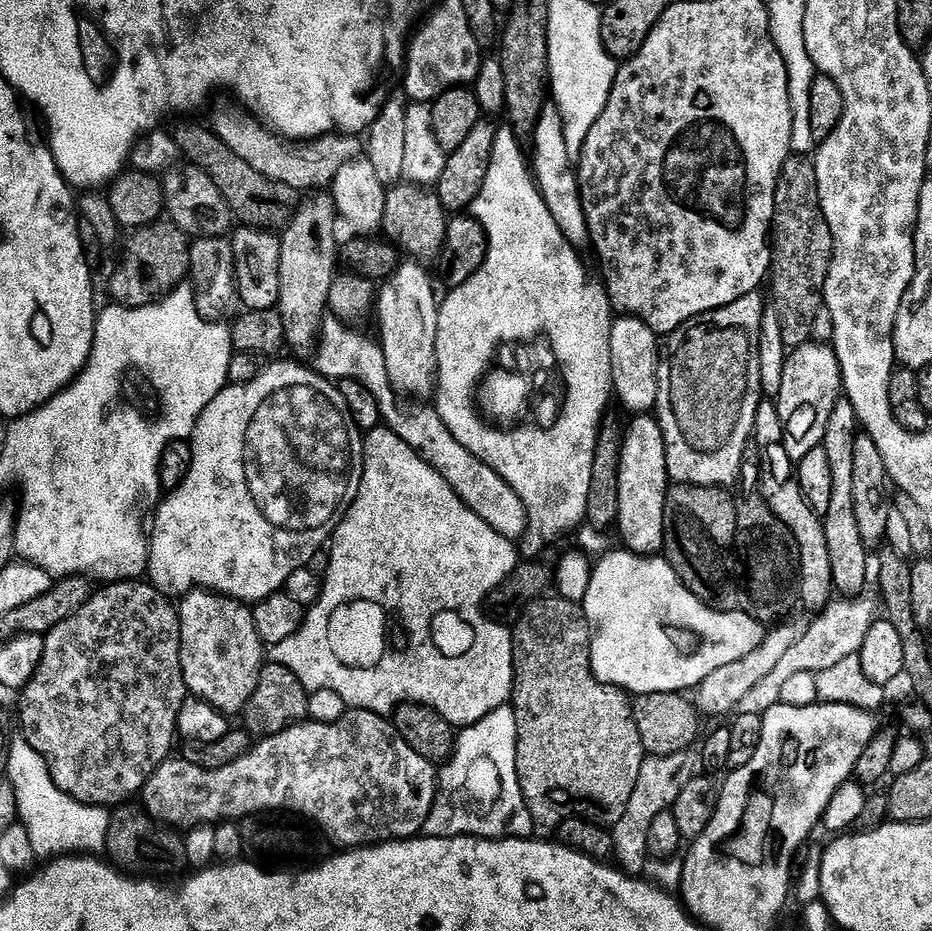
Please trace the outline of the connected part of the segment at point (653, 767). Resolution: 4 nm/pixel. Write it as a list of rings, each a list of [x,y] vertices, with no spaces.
[[[689,750],[670,754],[669,756],[648,756],[642,762],[642,770],[638,770],[638,786],[634,786],[634,794],[630,794],[630,802],[626,806],[626,814],[614,825],[612,837],[616,843],[614,860],[627,875],[639,877],[650,859],[648,854],[648,835],[650,825],[658,814],[669,811],[678,798],[678,794],[701,771],[701,757]]]

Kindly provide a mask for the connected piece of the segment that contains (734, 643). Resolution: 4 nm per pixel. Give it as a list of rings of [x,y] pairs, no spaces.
[[[619,550],[620,552],[605,551],[599,557],[600,561],[595,561],[592,569],[592,577],[590,578],[590,590],[586,590],[586,598],[582,602],[582,607],[588,625],[592,631],[592,673],[604,684],[613,684],[615,688],[623,688],[629,694],[636,696],[645,696],[646,694],[654,694],[655,692],[679,692],[687,693],[689,690],[699,688],[700,683],[706,678],[710,678],[710,674],[714,674],[714,670],[722,670],[722,666],[730,666],[730,662],[738,662],[742,658],[746,658],[746,654],[750,654],[754,650],[760,648],[766,635],[765,625],[760,621],[749,616],[747,612],[719,612],[716,608],[710,608],[704,601],[699,600],[689,588],[678,578],[678,574],[668,564],[667,560],[657,558],[656,556],[638,556],[635,552],[627,550]]]

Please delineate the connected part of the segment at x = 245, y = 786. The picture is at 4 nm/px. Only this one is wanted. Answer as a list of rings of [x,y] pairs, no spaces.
[[[353,708],[348,711],[337,724],[318,724],[315,722],[301,722],[292,725],[291,728],[282,730],[273,736],[263,737],[253,747],[251,752],[243,756],[238,762],[232,762],[230,766],[222,766],[222,770],[206,770],[199,768],[197,764],[192,763],[191,759],[176,760],[177,758],[169,758],[165,760],[162,766],[158,766],[158,770],[146,782],[142,793],[143,811],[147,812],[157,824],[167,826],[172,830],[191,830],[200,828],[204,825],[216,826],[224,822],[240,822],[250,816],[259,816],[261,814],[276,814],[279,808],[285,808],[288,812],[297,812],[300,816],[305,816],[317,829],[321,828],[330,839],[344,850],[354,848],[366,848],[369,845],[386,844],[395,842],[399,839],[410,840],[419,837],[424,831],[424,823],[427,816],[434,806],[436,792],[438,768],[437,765],[431,764],[426,758],[422,758],[422,754],[414,754],[414,750],[410,750],[410,746],[400,737],[400,731],[396,729],[395,723],[391,719],[379,716],[376,712],[367,712],[361,708]]]

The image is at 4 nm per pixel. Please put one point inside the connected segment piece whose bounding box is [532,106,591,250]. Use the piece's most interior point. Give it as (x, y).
(553, 168)

